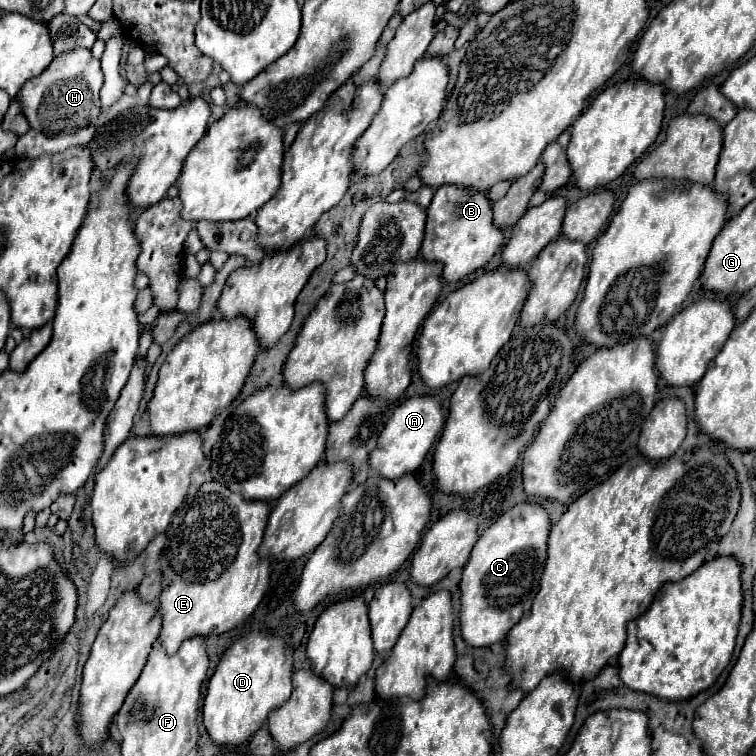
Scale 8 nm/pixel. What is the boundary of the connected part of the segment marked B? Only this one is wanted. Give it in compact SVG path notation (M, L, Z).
M444 184L436 190L430 206L428 206L428 220L426 220L426 238L422 244L424 260L438 260L444 262L442 278L446 282L458 282L464 276L472 274L474 270L482 268L492 256L500 250L504 242L504 232L494 224L494 210L492 200L488 198L486 190L476 188L462 188Z

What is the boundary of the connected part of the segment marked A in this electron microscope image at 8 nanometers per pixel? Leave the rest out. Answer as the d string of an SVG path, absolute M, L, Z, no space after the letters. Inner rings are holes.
M412 396L404 400L394 414L388 418L376 448L370 452L370 466L384 478L400 478L408 472L414 472L424 462L428 450L432 448L438 432L444 426L444 410L440 396Z

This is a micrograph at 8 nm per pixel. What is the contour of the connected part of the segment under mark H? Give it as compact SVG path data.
M78 48L54 58L52 64L38 78L32 78L30 82L26 82L26 86L22 86L18 98L22 100L24 116L36 132L44 136L66 136L98 118L98 92L102 84L104 74L100 68L100 60L94 58L88 48Z

